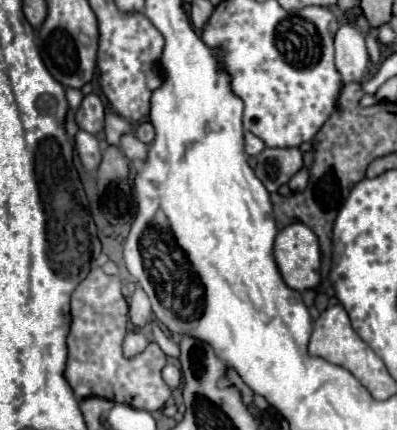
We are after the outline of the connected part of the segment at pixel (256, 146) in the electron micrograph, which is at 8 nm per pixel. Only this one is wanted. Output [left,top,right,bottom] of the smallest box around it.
[245,132,265,156]

